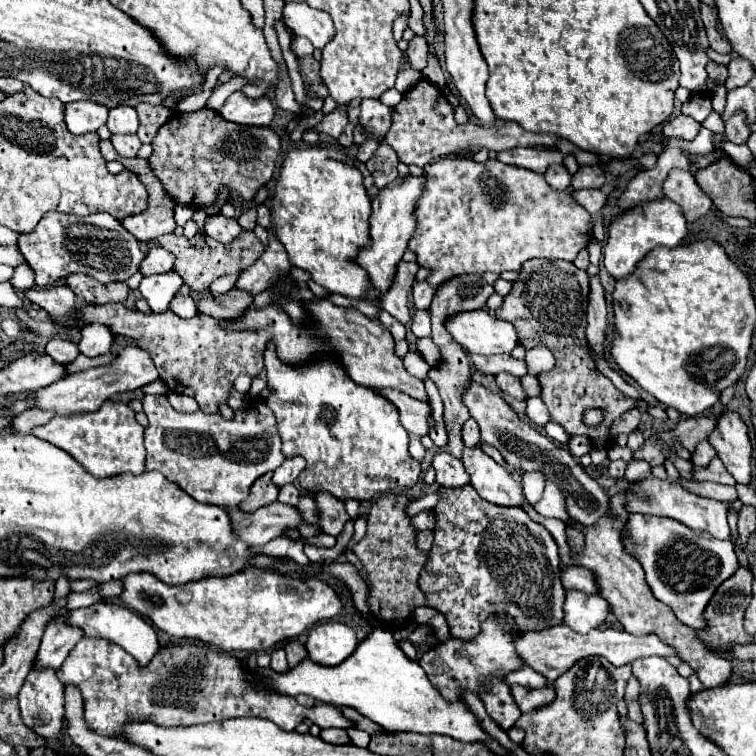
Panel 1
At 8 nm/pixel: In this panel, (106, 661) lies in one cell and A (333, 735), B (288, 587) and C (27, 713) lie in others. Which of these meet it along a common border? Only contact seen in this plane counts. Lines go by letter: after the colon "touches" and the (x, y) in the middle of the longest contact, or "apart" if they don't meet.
A: touches (334, 727)
B: touches (209, 646)
C: touches (59, 678)

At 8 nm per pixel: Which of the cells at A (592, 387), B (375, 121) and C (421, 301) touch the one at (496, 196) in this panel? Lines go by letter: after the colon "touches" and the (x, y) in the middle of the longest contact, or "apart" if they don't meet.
A: touches (544, 257)
B: apart
C: touches (430, 285)

